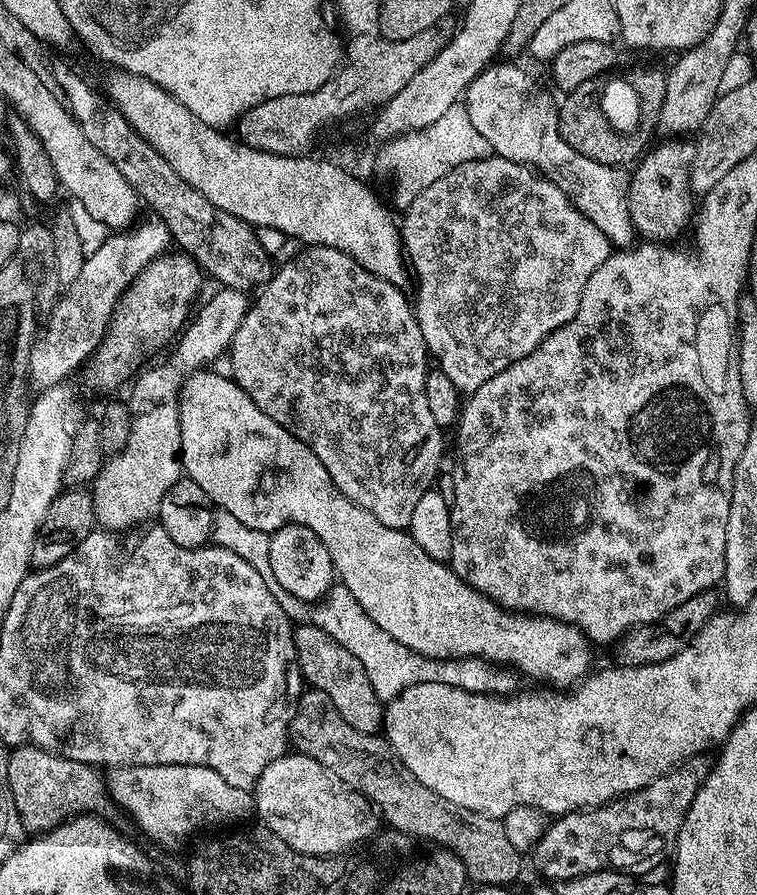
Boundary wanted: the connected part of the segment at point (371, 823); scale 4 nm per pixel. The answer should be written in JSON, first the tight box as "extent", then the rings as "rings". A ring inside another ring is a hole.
{"extent":[254,752,380,856],"rings":[[[290,752],[280,756],[259,776],[254,789],[255,813],[263,827],[291,849],[307,856],[341,855],[380,827],[372,802],[358,791],[342,786],[338,777],[308,755]]]}

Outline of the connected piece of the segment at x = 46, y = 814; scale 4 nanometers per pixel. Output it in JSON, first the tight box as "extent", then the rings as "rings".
{"extent":[8,747,118,834],"rings":[[[13,747],[8,753],[8,781],[25,833],[47,834],[89,810],[98,810],[94,808],[100,808],[98,812],[104,820],[115,821],[118,808],[106,789],[105,779],[96,772],[99,771],[91,764],[47,752],[45,748]]]}

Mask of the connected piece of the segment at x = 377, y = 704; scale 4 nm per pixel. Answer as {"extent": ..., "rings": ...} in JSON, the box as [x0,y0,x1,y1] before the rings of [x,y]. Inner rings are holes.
{"extent":[292,622,385,736],"rings":[[[307,622],[297,623],[292,634],[294,660],[300,664],[300,672],[309,680],[311,687],[317,692],[326,694],[330,702],[334,702],[334,710],[346,718],[354,730],[363,736],[375,736],[381,731],[384,723],[385,705],[374,692],[362,663],[350,654],[349,650],[340,646],[330,634]]]}

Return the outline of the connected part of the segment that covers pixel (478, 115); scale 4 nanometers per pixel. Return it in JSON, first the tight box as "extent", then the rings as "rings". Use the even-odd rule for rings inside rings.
{"extent":[462,62,634,250],"rings":[[[516,62],[500,63],[493,63],[480,72],[462,97],[475,129],[486,138],[495,155],[527,164],[544,179],[554,182],[568,201],[598,226],[609,244],[620,250],[627,249],[634,237],[628,209],[629,173],[623,167],[594,162],[578,154],[574,146],[560,137],[560,114],[551,98],[532,96],[532,80]]]}

